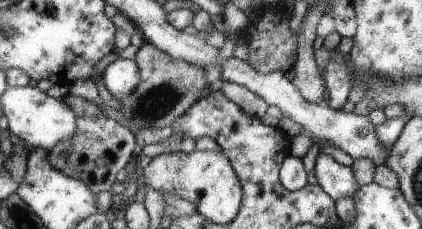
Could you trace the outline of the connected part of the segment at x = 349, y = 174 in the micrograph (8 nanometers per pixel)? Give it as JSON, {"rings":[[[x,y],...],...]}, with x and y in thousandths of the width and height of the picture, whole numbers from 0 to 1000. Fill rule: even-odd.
{"rings":[[[756,659],[744,751],[751,769],[751,799],[791,873],[810,860],[834,860],[848,830],[848,803],[839,782],[839,755],[832,729],[818,729],[801,716],[780,672]]]}

